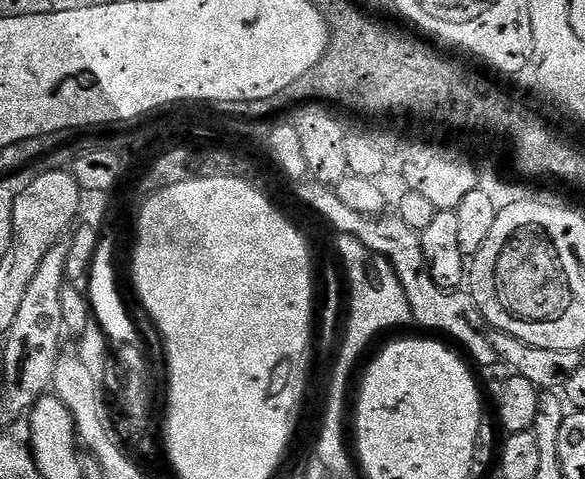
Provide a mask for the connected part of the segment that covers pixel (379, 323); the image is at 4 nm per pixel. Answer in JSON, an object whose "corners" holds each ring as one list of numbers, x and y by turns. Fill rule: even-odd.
{"corners":[[344,235,336,238,337,249,341,252,341,261,345,264,343,277,347,282,347,310,352,314,349,333,373,333,380,338,388,329,397,329,400,325,413,321,413,312,407,303,403,283,395,275,385,258,373,253,359,239]]}

